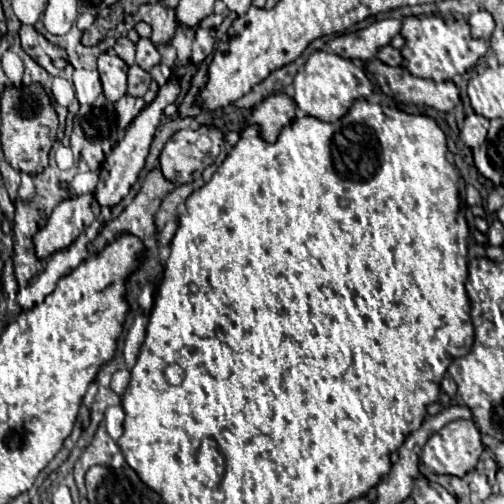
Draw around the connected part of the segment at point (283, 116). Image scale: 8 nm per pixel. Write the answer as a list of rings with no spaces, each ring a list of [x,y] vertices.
[[[276,92],[252,110],[252,118],[248,118],[248,124],[260,126],[260,136],[272,144],[276,142],[280,130],[294,118],[294,112],[294,100],[282,92]]]

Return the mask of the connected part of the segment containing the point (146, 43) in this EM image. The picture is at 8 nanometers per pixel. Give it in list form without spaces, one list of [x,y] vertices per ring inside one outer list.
[[[140,38],[140,42],[136,44],[136,64],[146,72],[150,72],[156,64],[160,64],[160,54],[148,38]]]

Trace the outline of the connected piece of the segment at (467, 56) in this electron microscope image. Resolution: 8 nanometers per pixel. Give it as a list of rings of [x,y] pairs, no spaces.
[[[408,16],[402,20],[402,30],[406,44],[400,48],[404,56],[404,68],[418,78],[432,78],[436,82],[450,80],[456,74],[464,74],[476,64],[480,56],[486,54],[488,42],[474,40],[470,36],[470,26],[466,20],[444,20],[440,16]]]

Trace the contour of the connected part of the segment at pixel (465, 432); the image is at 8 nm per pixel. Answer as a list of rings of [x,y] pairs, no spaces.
[[[454,420],[432,434],[422,450],[422,462],[436,474],[464,478],[484,452],[474,420]]]

